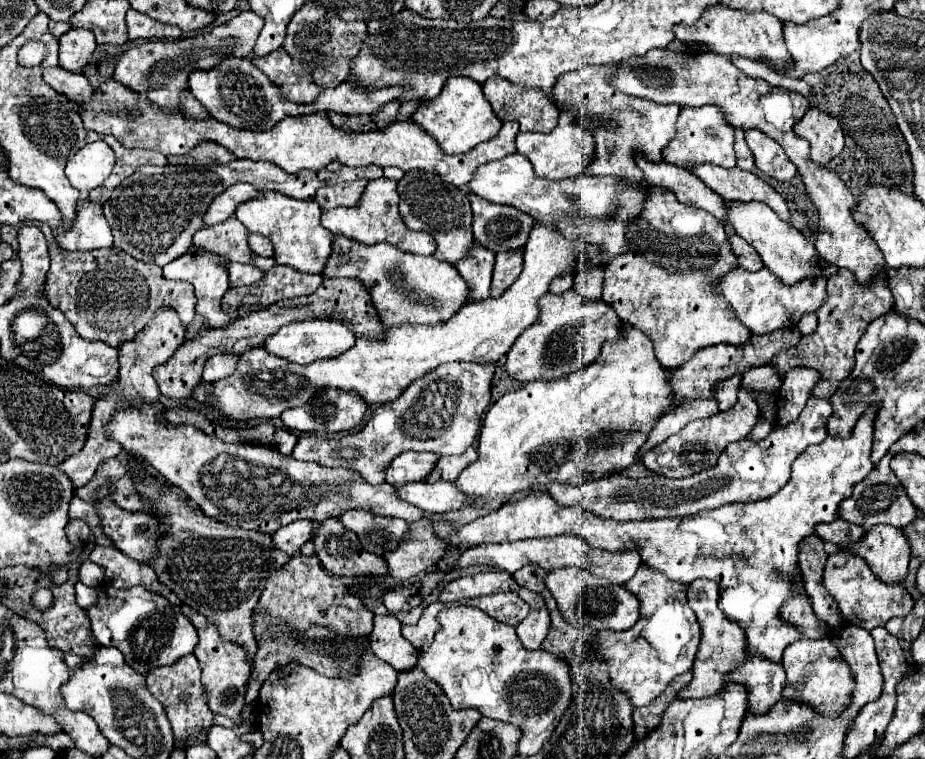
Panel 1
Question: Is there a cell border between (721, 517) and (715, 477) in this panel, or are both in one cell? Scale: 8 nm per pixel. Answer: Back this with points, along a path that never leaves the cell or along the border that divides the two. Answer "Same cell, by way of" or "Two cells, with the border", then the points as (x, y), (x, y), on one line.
Two cells, with the border (666, 518), (695, 516), (698, 512), (721, 508), (726, 504), (757, 503), (758, 500), (765, 500), (773, 495)

